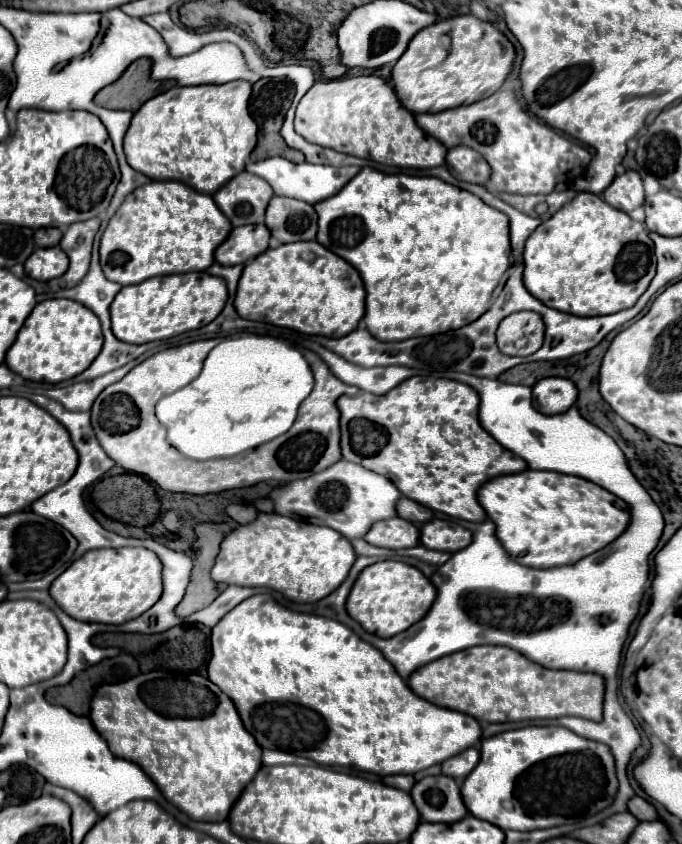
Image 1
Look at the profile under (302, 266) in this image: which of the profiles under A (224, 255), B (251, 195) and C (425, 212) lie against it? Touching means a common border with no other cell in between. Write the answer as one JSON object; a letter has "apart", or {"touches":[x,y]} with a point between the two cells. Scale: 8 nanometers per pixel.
{"A":{"touches":[257,256]},"B":"apart","C":{"touches":[353,267]}}

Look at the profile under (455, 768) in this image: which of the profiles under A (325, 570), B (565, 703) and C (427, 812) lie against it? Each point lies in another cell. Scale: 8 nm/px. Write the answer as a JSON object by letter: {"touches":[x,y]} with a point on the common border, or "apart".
{"A":"apart","B":"apart","C":{"touches":[450,776]}}

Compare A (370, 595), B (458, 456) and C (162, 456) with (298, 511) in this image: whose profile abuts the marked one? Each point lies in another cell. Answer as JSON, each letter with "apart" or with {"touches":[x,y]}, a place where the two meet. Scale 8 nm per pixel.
{"A":"apart","B":{"touches":[375,473]},"C":{"touches":[315,473]}}

